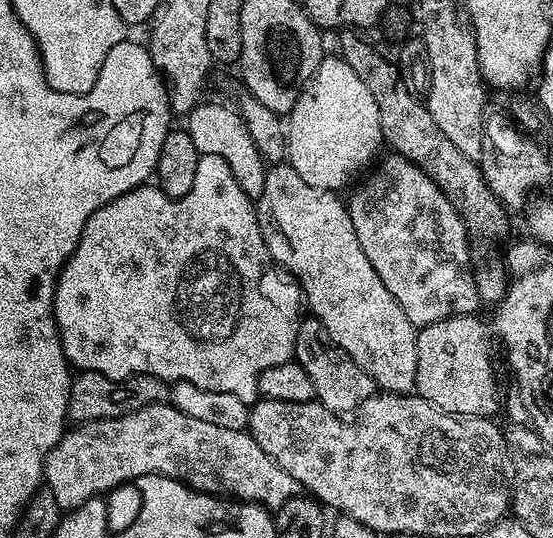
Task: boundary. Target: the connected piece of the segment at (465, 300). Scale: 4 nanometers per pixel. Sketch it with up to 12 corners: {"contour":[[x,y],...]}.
{"contour":[[415,163],[350,198],[363,256],[420,328],[479,306],[468,230]]}

